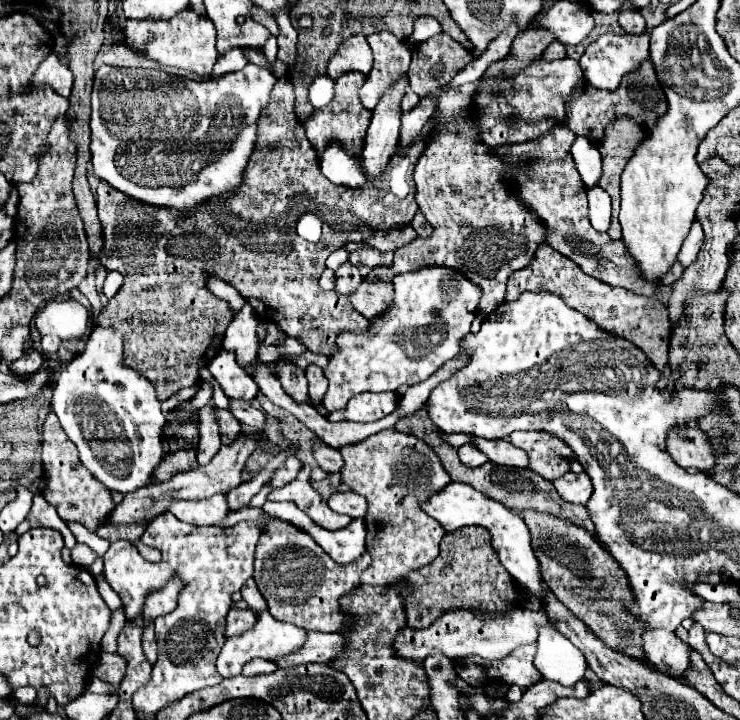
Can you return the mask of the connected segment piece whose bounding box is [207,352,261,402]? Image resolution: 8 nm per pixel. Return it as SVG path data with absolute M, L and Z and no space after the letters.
M219 352L219 356L215 356L215 360L207 364L207 368L219 382L225 396L231 400L251 402L261 392L255 380L237 364L234 352Z

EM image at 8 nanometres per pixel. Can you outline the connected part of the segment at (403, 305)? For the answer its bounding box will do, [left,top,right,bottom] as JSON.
[323,266,483,412]

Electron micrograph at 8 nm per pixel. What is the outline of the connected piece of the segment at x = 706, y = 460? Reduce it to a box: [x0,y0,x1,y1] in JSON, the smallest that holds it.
[667,426,713,470]

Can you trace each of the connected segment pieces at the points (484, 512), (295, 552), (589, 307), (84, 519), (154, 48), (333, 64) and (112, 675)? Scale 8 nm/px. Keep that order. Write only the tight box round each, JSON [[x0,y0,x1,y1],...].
[[423,482,549,600],[253,518,371,632],[505,244,671,372],[41,412,115,532],[121,10,217,78],[327,34,373,78],[93,652,127,694]]

